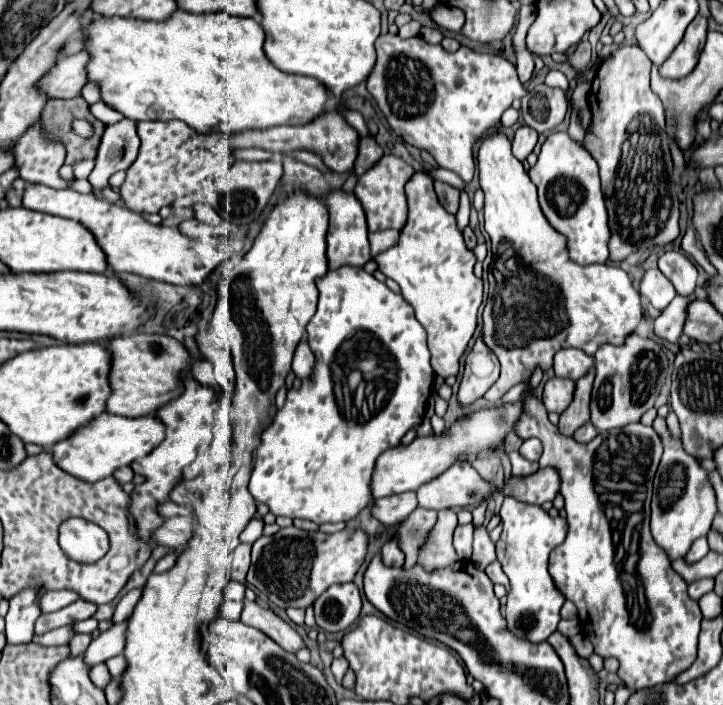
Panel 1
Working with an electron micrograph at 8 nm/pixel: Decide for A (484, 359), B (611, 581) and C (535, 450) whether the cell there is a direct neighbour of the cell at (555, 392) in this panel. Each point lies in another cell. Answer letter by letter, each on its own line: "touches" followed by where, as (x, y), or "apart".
A: apart
B: touches (544, 406)
C: apart

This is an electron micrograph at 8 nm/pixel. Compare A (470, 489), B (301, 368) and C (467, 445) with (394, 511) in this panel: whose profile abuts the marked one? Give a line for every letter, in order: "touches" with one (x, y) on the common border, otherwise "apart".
A: touches (416, 498)
B: apart
C: touches (394, 493)

